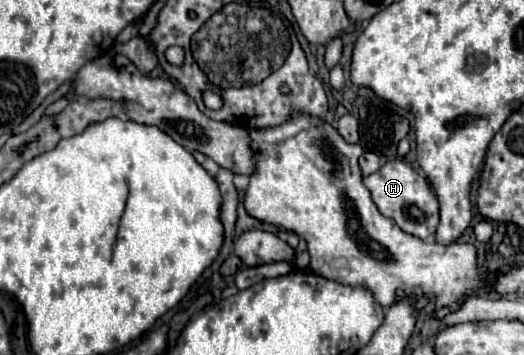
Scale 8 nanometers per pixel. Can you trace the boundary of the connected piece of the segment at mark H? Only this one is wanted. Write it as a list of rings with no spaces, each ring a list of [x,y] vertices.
[[[395,159],[395,161],[387,161],[377,173],[365,177],[363,181],[365,187],[371,191],[373,203],[379,207],[379,211],[385,217],[393,219],[401,227],[401,231],[415,235],[423,241],[433,237],[439,225],[439,203],[423,175],[415,173],[407,163]]]

